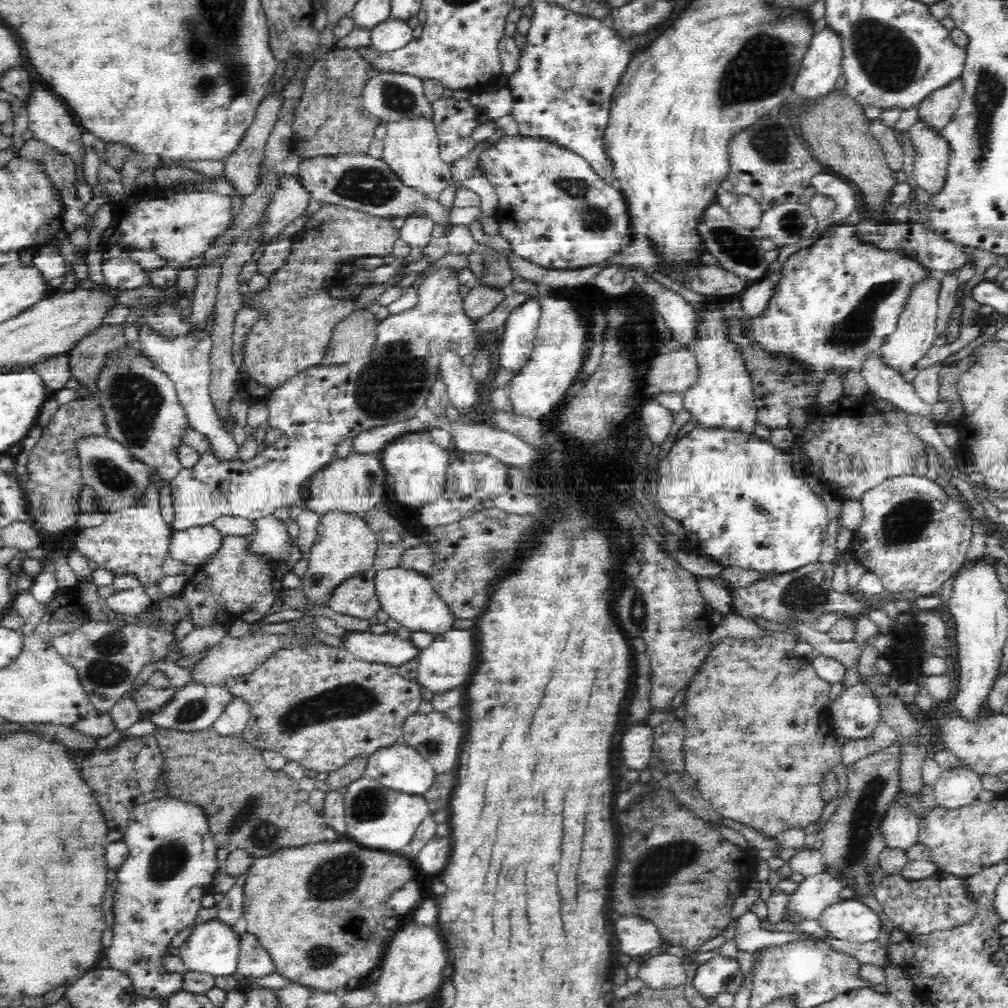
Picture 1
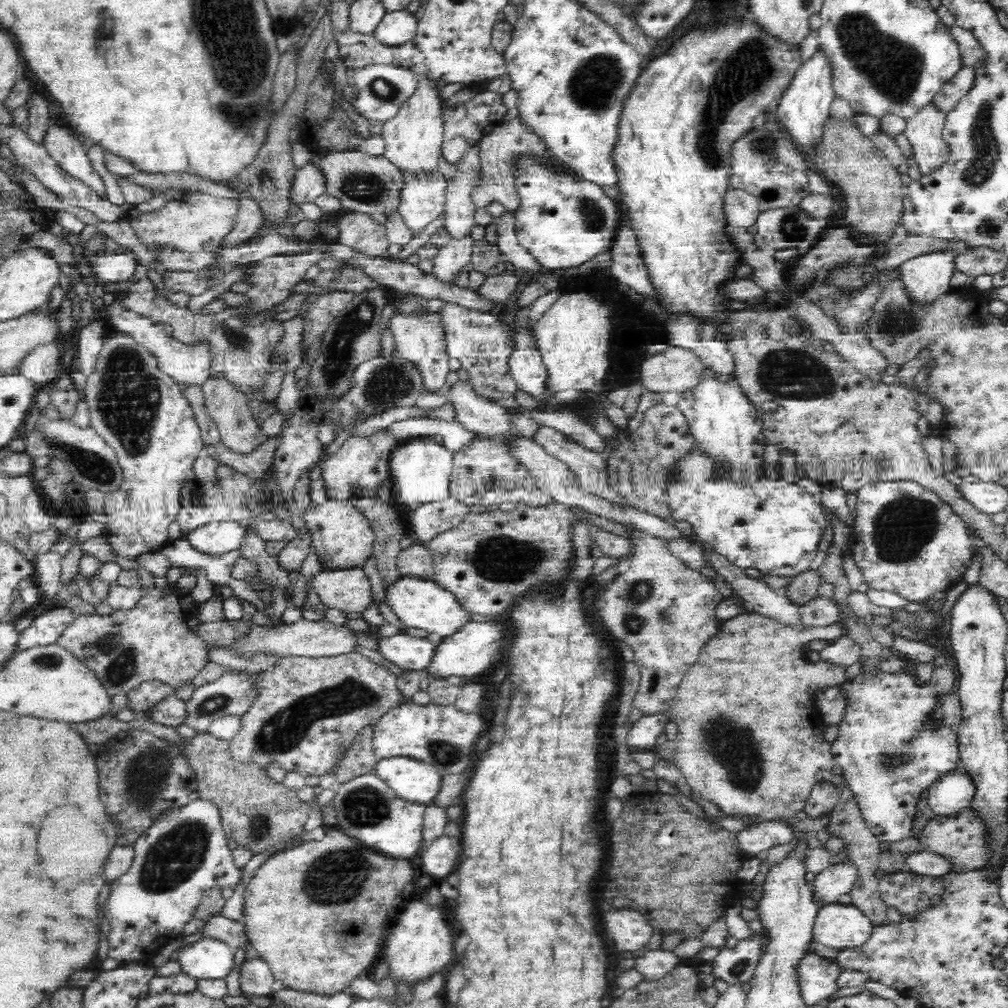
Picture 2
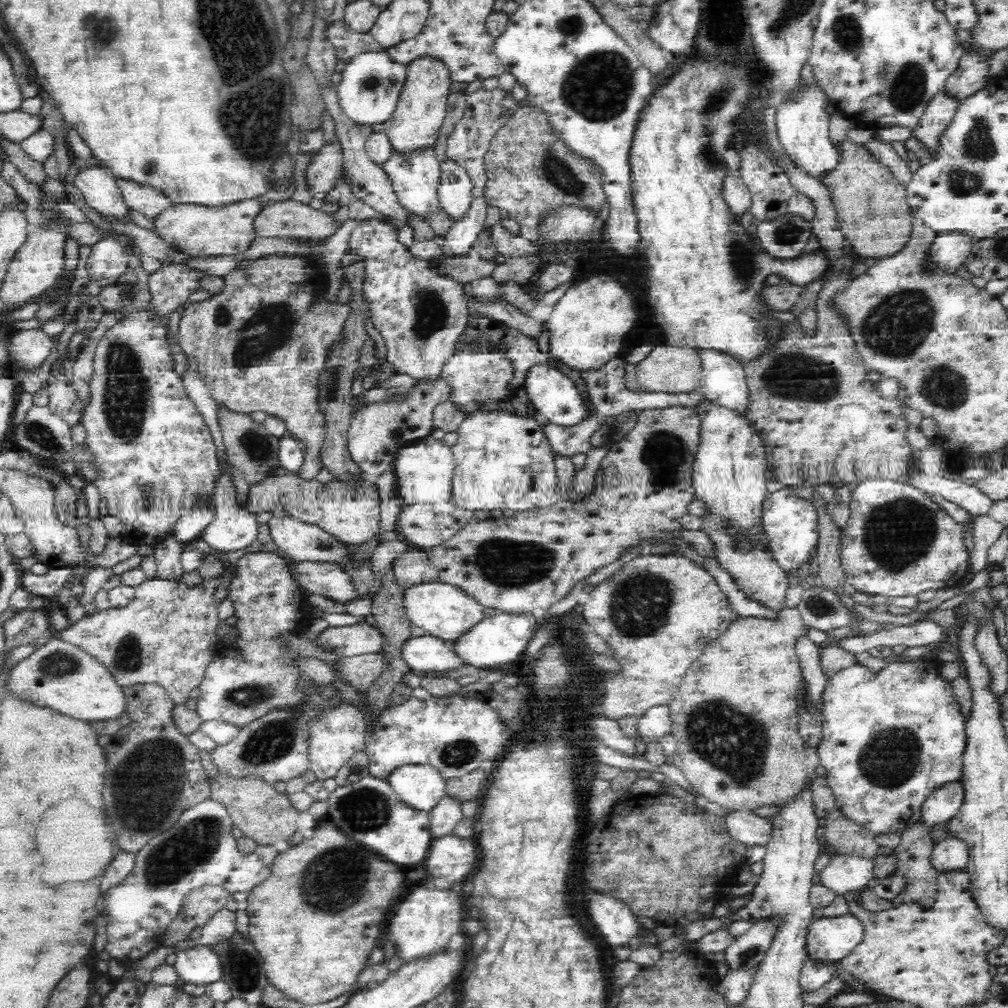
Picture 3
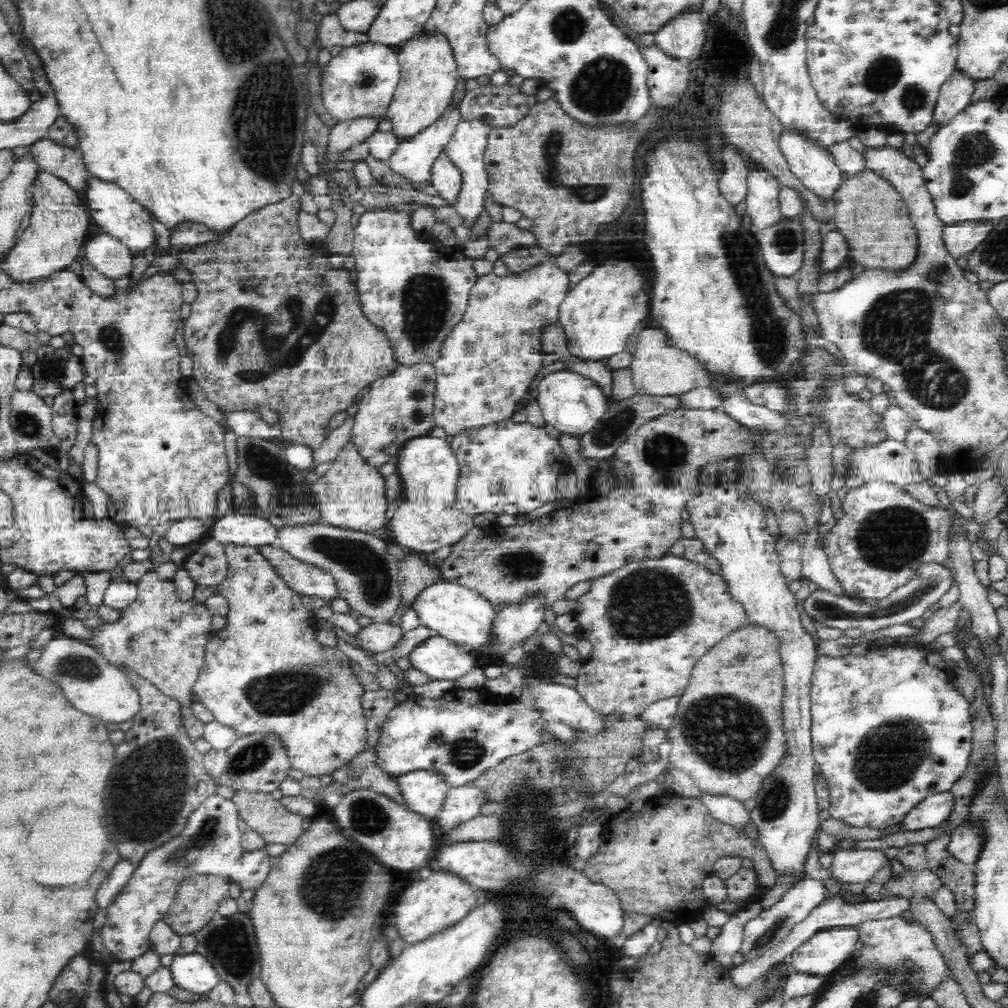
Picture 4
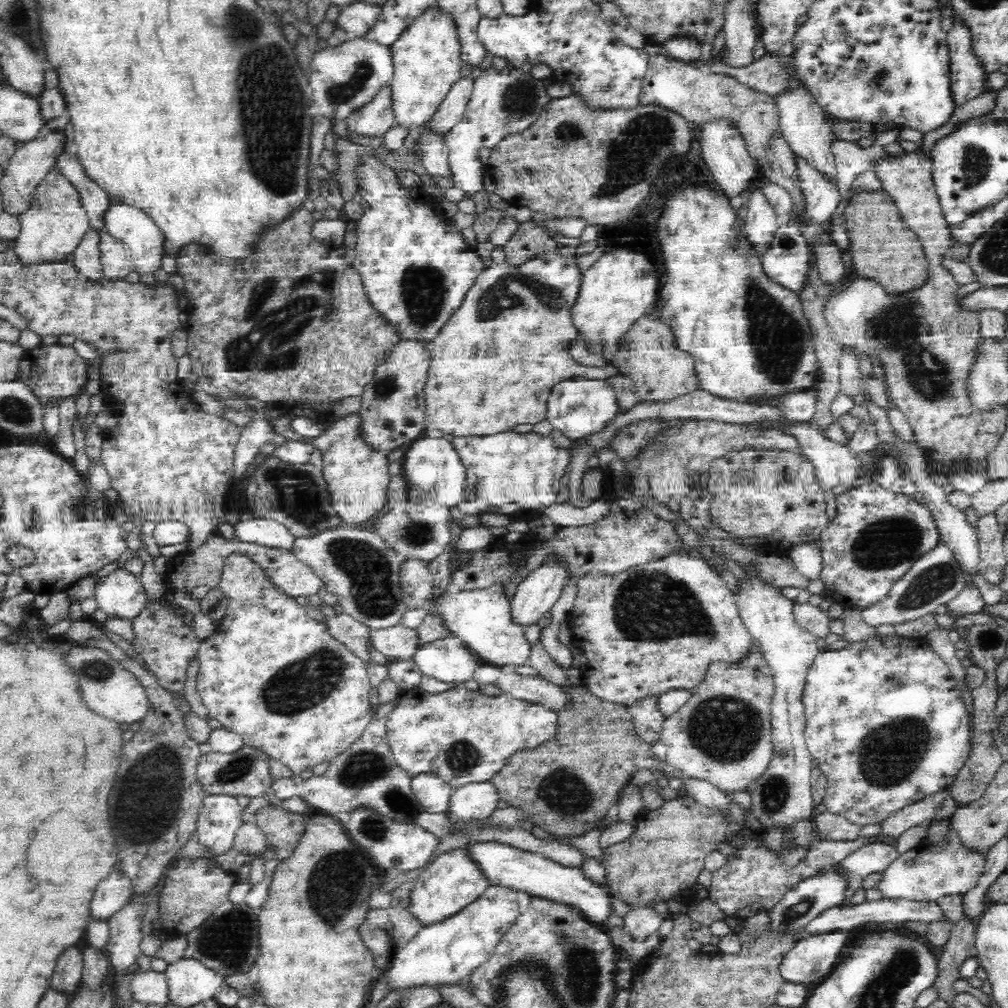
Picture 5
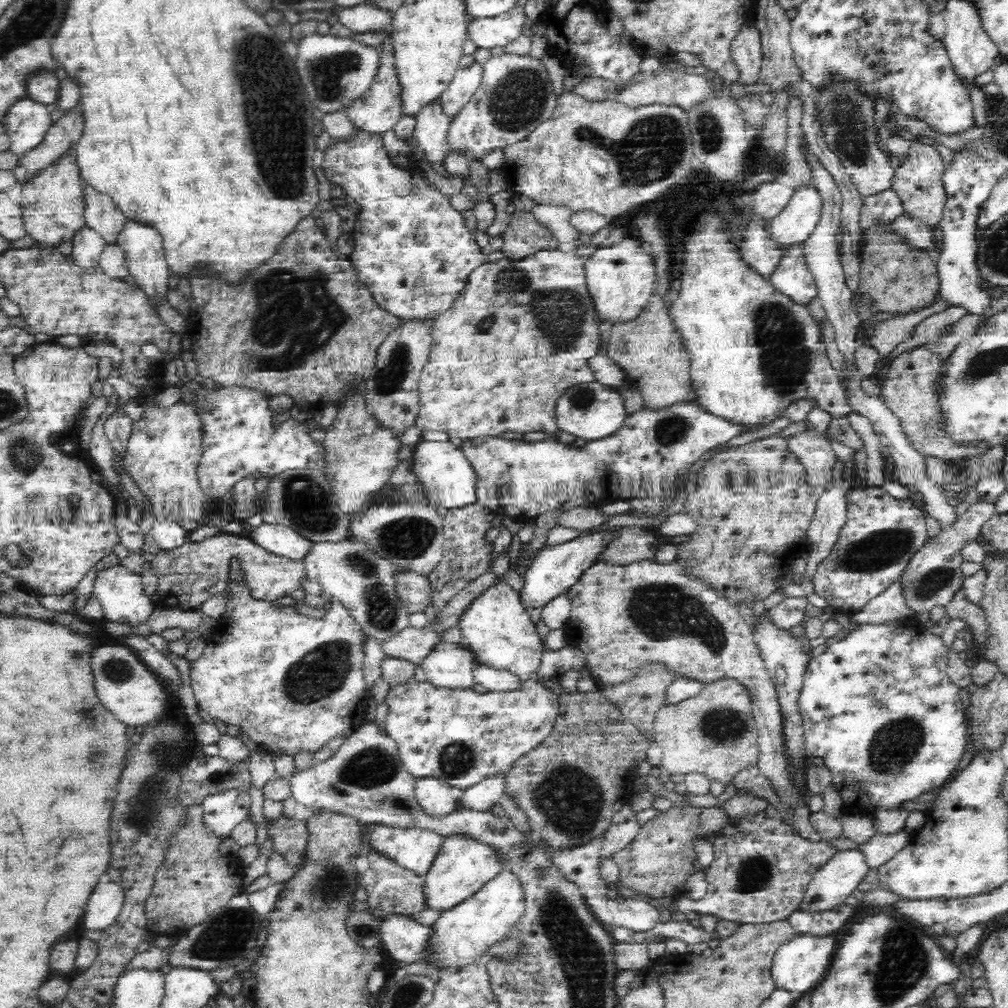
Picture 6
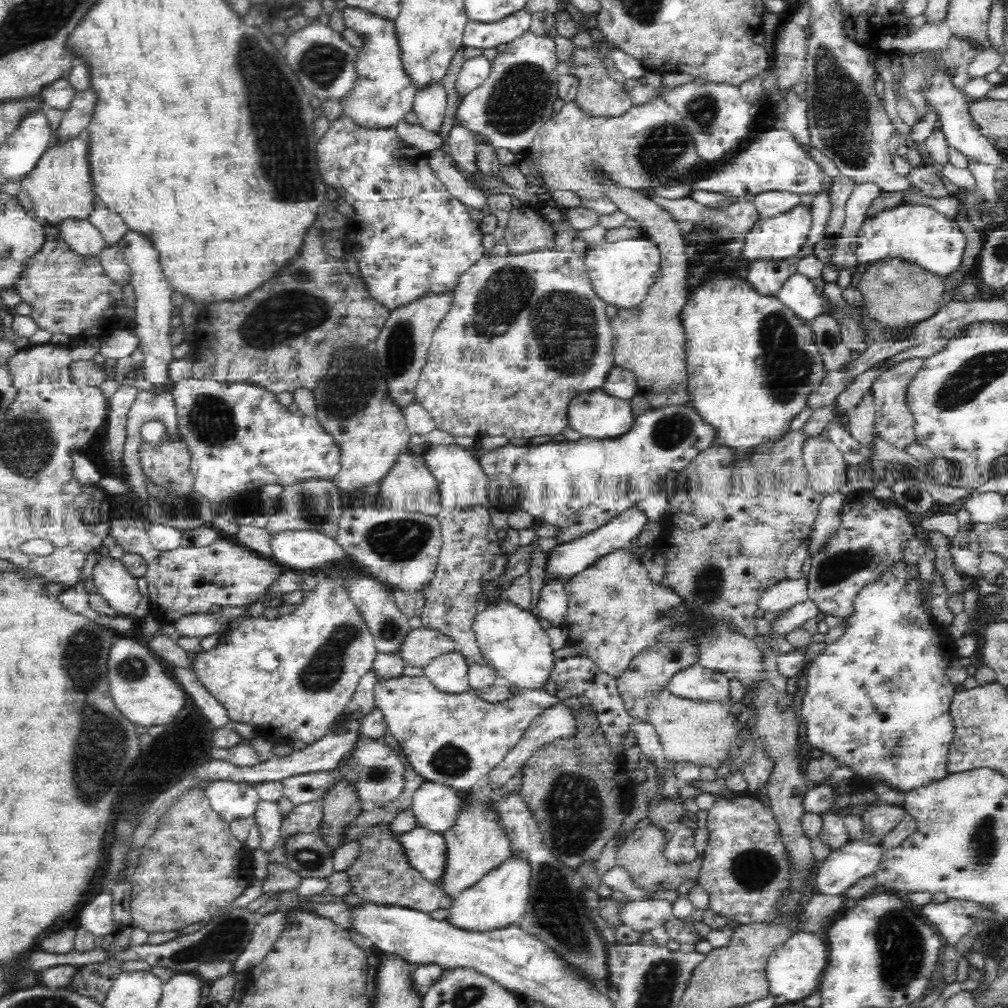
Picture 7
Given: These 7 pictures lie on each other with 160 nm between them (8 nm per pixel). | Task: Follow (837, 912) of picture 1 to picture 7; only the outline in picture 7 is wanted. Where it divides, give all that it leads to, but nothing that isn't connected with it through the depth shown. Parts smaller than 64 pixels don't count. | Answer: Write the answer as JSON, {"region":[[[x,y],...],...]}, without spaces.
{"region":[[[796,929],[795,933],[784,943],[780,944],[767,962],[766,977],[770,995],[786,998],[787,1004],[800,1003],[814,993],[821,983],[828,958],[826,942],[818,933],[810,933]]]}

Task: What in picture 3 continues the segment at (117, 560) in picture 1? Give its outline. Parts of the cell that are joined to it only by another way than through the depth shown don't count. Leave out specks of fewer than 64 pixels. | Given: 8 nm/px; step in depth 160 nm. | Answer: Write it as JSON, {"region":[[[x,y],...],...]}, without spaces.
{"region":[[[184,264],[180,266],[168,265],[163,266],[160,270],[152,272],[150,280],[148,280],[148,288],[150,288],[150,294],[152,294],[152,300],[146,308],[140,308],[140,310],[129,309],[128,312],[120,319],[117,324],[110,326],[104,336],[98,340],[98,346],[94,350],[93,360],[93,373],[89,383],[90,388],[90,402],[88,405],[82,407],[82,426],[86,430],[86,438],[84,443],[87,447],[87,454],[89,454],[89,460],[91,463],[92,470],[94,471],[94,478],[91,480],[92,484],[98,488],[100,496],[106,498],[107,509],[109,514],[116,516],[122,522],[124,531],[120,536],[128,538],[134,546],[138,548],[145,544],[148,546],[154,546],[169,535],[168,528],[174,526],[178,519],[182,515],[190,514],[198,506],[198,500],[204,498],[204,502],[207,507],[214,509],[214,502],[212,496],[216,491],[216,484],[218,478],[222,476],[222,467],[220,467],[220,460],[217,455],[217,448],[212,440],[212,434],[210,428],[204,423],[204,418],[200,415],[200,412],[194,406],[192,400],[189,399],[185,388],[183,387],[182,379],[180,374],[176,372],[176,364],[174,364],[174,356],[172,356],[172,348],[170,348],[170,342],[168,342],[168,322],[170,322],[170,316],[183,305],[189,296],[198,291],[202,290],[200,286],[200,280],[206,274],[202,272],[196,273],[194,270],[190,270]]]}

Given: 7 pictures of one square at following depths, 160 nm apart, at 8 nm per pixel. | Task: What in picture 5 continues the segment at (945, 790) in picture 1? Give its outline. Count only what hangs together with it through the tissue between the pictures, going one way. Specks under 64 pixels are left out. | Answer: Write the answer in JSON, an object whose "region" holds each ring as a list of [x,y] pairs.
{"region":[[[948,790],[938,792],[923,798],[916,804],[911,804],[889,814],[880,823],[882,827],[881,836],[898,838],[912,827],[920,826],[926,821],[934,821],[934,814],[936,814],[938,806],[948,794]]]}

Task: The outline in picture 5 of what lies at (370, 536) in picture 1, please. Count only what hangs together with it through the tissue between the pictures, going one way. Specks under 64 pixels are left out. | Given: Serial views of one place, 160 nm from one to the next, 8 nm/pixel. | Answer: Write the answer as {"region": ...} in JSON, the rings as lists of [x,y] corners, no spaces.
{"region":[[[359,413],[336,418],[326,432],[316,438],[315,448],[322,453],[321,471],[328,483],[332,508],[345,522],[345,526],[359,526],[378,517],[385,509],[386,492],[392,476],[388,470],[388,455],[362,437]]]}

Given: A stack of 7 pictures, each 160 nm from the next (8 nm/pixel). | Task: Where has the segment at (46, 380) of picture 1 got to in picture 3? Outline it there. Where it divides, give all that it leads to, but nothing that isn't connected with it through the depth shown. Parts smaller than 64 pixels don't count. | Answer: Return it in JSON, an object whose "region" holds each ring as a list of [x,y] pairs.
{"region":[[[40,328],[11,332],[10,358],[22,370],[37,370],[54,350],[54,340]]]}

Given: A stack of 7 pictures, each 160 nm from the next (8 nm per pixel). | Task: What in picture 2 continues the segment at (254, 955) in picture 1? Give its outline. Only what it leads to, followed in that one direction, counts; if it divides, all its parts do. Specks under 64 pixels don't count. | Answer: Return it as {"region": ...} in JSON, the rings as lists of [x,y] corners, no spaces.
{"region":[[[222,914],[210,917],[201,930],[202,937],[225,942],[233,950],[248,945],[244,925]]]}

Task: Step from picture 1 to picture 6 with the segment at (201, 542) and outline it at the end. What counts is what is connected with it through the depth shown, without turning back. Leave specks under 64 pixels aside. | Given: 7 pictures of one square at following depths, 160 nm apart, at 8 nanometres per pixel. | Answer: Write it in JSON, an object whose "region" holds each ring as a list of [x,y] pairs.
{"region":[[[262,523],[247,531],[246,535],[270,554],[294,562],[303,561],[315,544],[291,528],[276,523]]]}

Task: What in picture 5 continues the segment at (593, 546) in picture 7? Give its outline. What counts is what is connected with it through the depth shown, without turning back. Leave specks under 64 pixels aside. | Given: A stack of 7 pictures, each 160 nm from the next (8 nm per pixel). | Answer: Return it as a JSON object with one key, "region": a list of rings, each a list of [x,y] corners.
{"region":[[[548,555],[539,567],[530,569],[524,580],[517,584],[510,602],[514,620],[524,626],[536,624],[572,582],[568,563],[558,555]]]}

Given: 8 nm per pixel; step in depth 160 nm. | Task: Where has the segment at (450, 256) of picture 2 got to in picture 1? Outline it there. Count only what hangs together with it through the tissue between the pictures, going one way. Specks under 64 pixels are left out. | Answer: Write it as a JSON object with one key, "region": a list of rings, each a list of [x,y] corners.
{"region":[[[442,266],[432,270],[426,280],[418,286],[418,306],[402,314],[390,314],[378,322],[377,340],[369,358],[354,359],[346,364],[334,366],[316,365],[298,372],[286,384],[271,391],[265,402],[270,405],[268,423],[272,429],[279,430],[281,436],[272,447],[268,446],[261,454],[249,461],[221,461],[211,454],[200,454],[194,468],[183,468],[170,484],[174,509],[172,528],[183,531],[192,527],[212,524],[224,516],[236,516],[256,521],[270,516],[282,506],[298,506],[302,502],[300,486],[306,478],[326,466],[335,456],[335,446],[346,437],[356,437],[360,432],[374,427],[414,418],[426,404],[427,396],[435,379],[439,362],[444,355],[451,354],[473,357],[469,371],[472,378],[484,388],[492,382],[494,364],[492,352],[484,350],[478,319],[472,319],[464,311],[464,299],[460,296],[458,270],[452,266]]]}

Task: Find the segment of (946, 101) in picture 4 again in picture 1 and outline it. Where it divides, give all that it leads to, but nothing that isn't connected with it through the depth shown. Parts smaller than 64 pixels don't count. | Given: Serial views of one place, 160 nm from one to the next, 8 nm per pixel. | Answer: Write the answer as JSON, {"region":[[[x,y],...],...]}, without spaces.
{"region":[[[922,117],[907,131],[916,152],[912,177],[918,187],[931,195],[943,185],[949,162],[950,143]]]}

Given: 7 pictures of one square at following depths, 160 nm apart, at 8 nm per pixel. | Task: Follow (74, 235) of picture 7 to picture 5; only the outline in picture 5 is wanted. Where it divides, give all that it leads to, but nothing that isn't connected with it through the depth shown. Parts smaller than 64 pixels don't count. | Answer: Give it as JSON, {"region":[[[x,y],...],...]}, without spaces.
{"region":[[[90,227],[73,252],[72,258],[74,258],[75,268],[88,277],[90,281],[98,281],[103,277],[100,262],[100,242],[101,233]]]}

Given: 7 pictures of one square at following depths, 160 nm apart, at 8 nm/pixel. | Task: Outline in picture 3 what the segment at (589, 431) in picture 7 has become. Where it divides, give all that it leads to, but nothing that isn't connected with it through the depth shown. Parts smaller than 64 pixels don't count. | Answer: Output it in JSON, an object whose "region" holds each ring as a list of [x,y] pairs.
{"region":[[[532,366],[526,372],[526,379],[522,387],[526,390],[530,402],[537,408],[538,412],[556,426],[576,426],[582,420],[587,420],[592,416],[590,409],[589,394],[578,387],[578,383],[568,378],[559,368],[542,366]]]}

